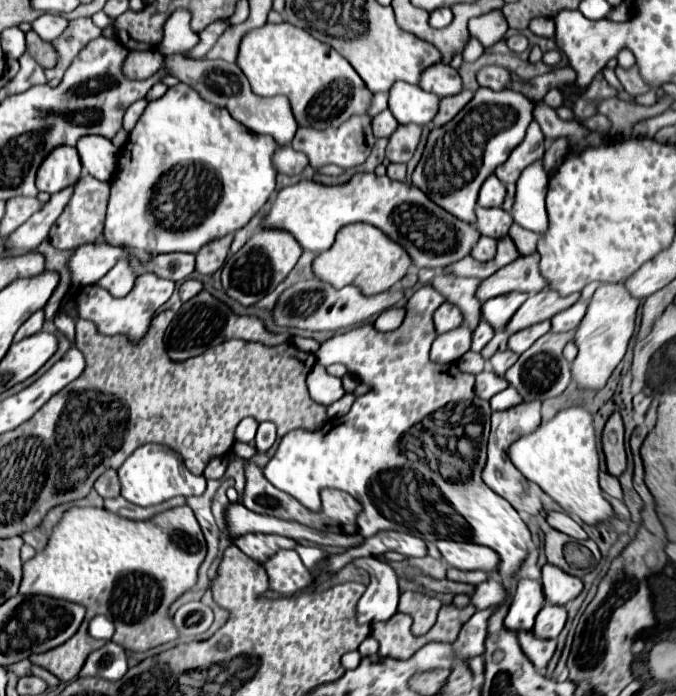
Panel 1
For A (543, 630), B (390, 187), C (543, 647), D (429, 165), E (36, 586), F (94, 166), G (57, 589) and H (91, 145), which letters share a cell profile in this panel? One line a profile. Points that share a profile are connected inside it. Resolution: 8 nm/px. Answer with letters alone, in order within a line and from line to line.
A
B
C
D
E G
F H

